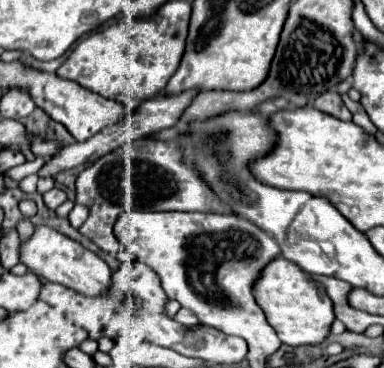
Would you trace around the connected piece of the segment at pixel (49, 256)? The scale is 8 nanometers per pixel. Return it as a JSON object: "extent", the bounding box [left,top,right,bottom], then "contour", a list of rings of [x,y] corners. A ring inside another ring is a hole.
{"extent":[20,226,112,296],"contour":[[[38,226],[34,230],[32,238],[22,242],[20,260],[32,272],[40,274],[42,278],[68,286],[70,290],[84,294],[84,296],[102,296],[102,294],[110,292],[110,286],[112,286],[112,270],[104,260],[100,260],[94,252],[86,250],[76,240],[70,240],[64,234],[60,234],[58,230],[52,230],[48,226]]]}

